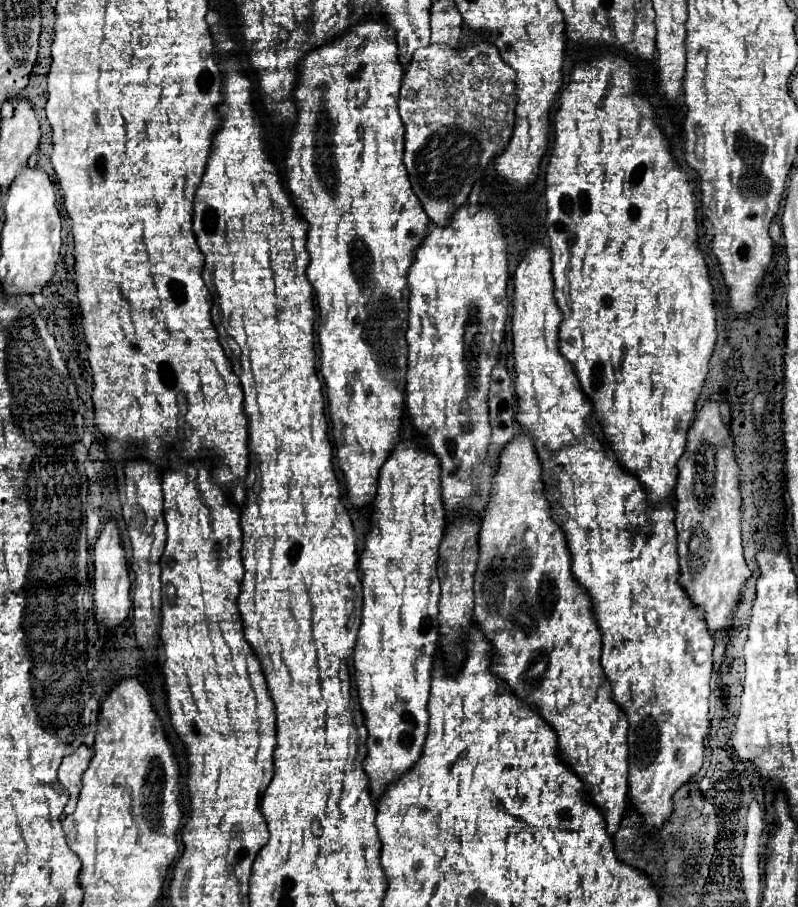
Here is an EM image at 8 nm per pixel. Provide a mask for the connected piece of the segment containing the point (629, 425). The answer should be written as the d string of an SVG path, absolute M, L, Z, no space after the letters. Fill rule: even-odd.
M606 54L596 58L596 62L586 62L572 70L570 84L560 96L560 108L554 114L554 150L550 156L550 164L546 170L546 232L550 238L550 254L552 254L552 278L554 278L554 298L562 312L560 322L560 352L572 364L582 392L592 398L596 420L600 422L608 444L612 446L618 464L636 476L644 486L646 500L650 504L670 502L674 498L676 478L678 478L678 460L686 450L688 430L694 422L696 402L704 388L704 380L708 374L708 360L712 356L716 344L716 312L714 312L714 296L712 284L708 276L708 268L704 256L698 250L696 236L696 200L694 200L694 184L688 182L686 172L674 162L670 154L670 146L666 136L660 132L652 106L648 98L636 92L636 68L630 60L614 54Z

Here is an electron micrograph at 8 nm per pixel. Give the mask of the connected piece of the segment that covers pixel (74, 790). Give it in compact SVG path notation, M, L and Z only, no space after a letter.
M80 746L74 754L66 756L58 768L60 784L70 792L70 800L64 808L64 814L72 814L78 802L78 794L82 788L82 774L92 760L92 750L88 746Z

